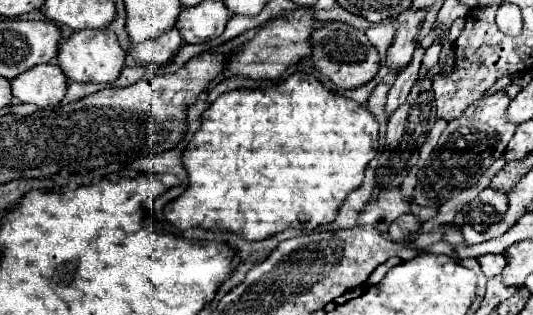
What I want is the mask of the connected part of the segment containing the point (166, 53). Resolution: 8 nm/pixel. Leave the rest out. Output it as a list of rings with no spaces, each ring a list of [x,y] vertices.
[[[171,28],[169,32],[165,32],[157,38],[151,38],[143,44],[131,44],[127,54],[135,60],[135,64],[165,66],[167,62],[173,60],[173,56],[181,48],[181,44],[183,44],[181,36],[177,36],[177,30]]]

